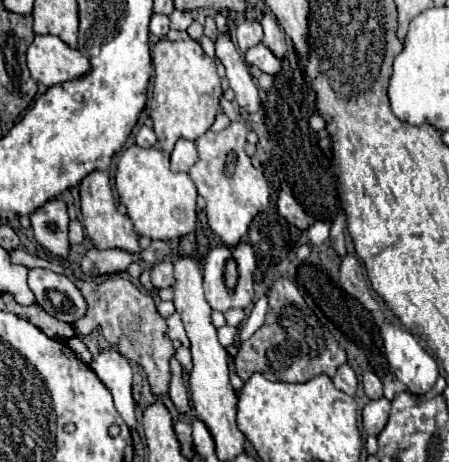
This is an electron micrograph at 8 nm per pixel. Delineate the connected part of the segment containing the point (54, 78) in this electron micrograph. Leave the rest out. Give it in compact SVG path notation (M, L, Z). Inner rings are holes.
M35 36L27 48L27 68L35 82L55 86L89 72L89 60L57 36Z

